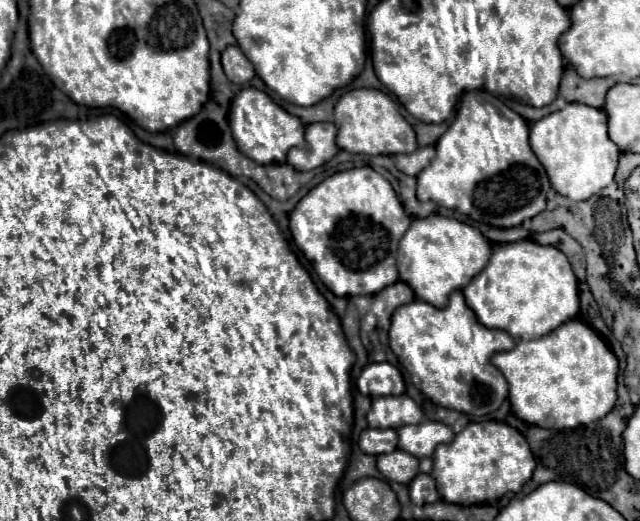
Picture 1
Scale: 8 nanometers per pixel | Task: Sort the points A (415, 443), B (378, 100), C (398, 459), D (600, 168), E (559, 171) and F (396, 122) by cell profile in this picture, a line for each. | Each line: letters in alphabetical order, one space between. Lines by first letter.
A
B F
C
D E

